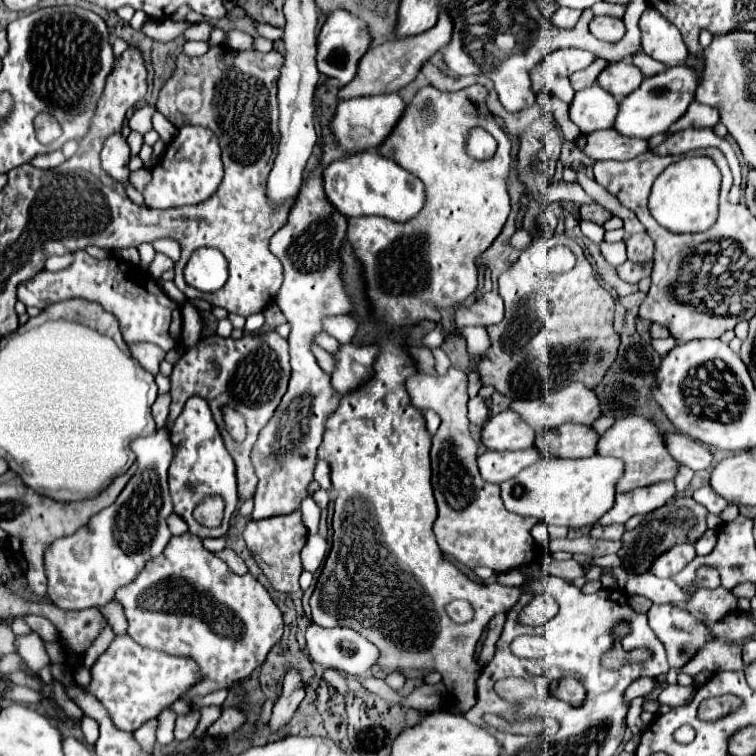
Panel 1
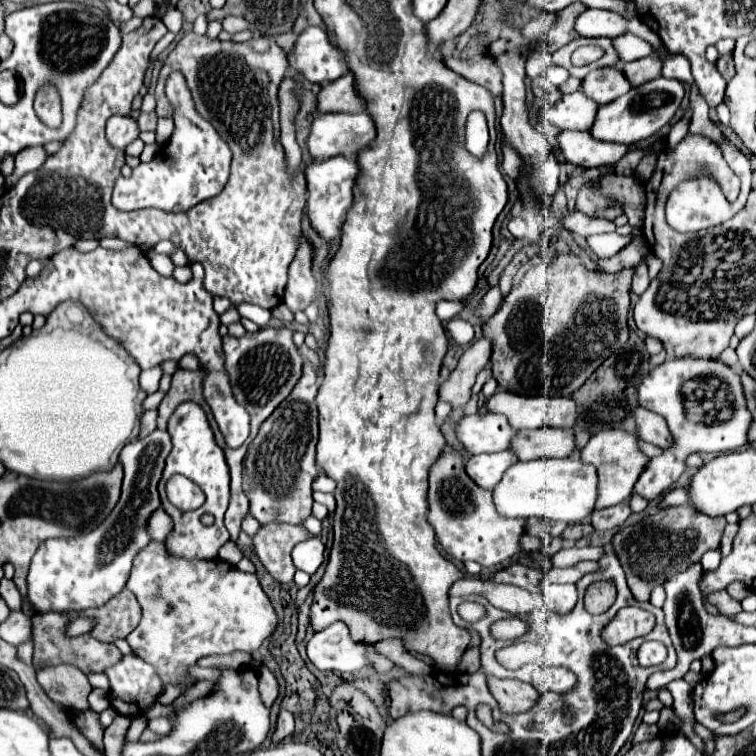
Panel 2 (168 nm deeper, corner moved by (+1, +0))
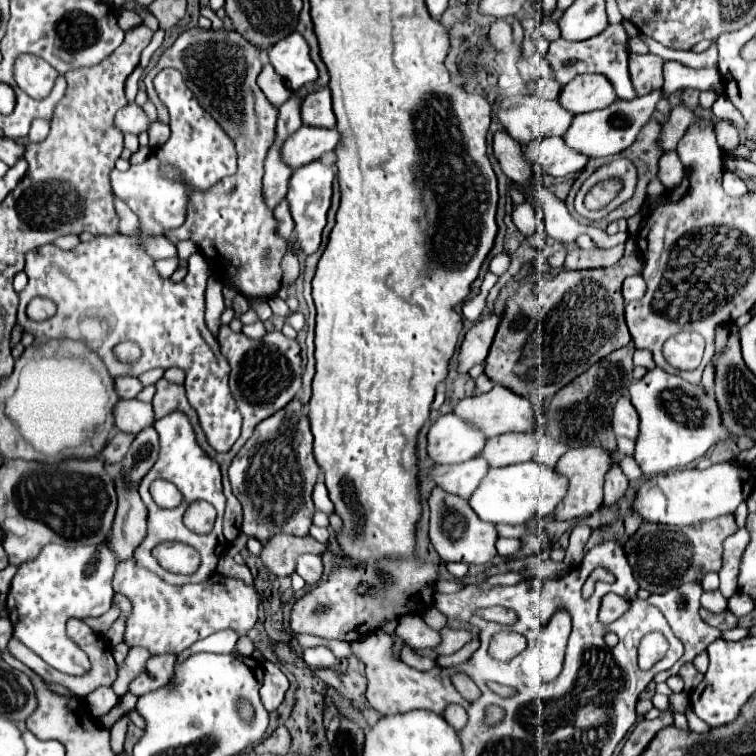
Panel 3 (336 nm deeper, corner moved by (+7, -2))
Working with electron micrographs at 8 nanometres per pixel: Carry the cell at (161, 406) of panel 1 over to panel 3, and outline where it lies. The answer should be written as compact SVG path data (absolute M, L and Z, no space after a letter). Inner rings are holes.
M115 432L113 438L109 438L107 446L103 448L101 456L105 458L105 464L109 466L115 466L121 462L121 458L127 454L131 442L133 442L135 434L125 434L125 432Z

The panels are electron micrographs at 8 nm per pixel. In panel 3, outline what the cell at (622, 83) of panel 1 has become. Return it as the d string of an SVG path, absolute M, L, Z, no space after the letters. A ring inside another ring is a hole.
M599 74L577 76L565 84L559 94L561 106L573 116L607 108L613 100L617 100L617 94L613 94L611 82Z

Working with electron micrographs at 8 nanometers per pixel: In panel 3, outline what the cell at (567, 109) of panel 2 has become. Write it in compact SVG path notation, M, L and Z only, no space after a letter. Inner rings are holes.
M509 96L503 98L497 110L497 120L503 124L511 138L515 138L519 144L529 144L547 136L563 136L573 116L557 100L543 100L537 96Z

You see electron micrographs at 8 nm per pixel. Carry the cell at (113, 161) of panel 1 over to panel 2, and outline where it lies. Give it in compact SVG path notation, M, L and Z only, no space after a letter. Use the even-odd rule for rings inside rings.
M113 116L107 124L107 140L113 148L125 150L127 144L131 144L139 136L137 122L127 116Z

